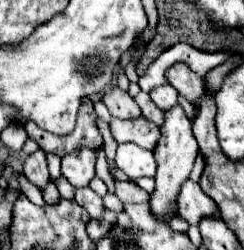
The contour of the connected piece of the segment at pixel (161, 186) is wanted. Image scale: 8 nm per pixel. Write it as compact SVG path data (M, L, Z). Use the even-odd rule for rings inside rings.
M176 105L174 109L166 111L166 117L164 117L164 125L160 127L162 135L160 135L160 141L154 149L154 157L158 161L158 171L156 171L156 191L152 193L150 197L150 207L154 209L154 215L158 215L160 219L166 221L166 215L174 213L170 209L170 203L176 201L176 195L180 191L180 185L188 179L190 171L192 171L192 165L194 165L194 159L198 155L198 143L192 135L192 121L186 117L184 109L180 105Z

